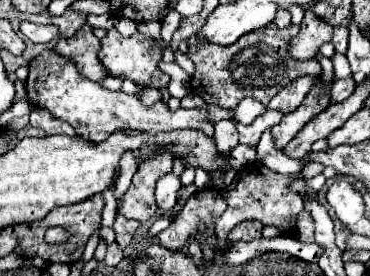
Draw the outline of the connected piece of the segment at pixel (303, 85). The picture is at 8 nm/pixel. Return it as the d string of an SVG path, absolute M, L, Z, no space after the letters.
M297 78L297 82L291 82L289 86L285 86L277 96L271 98L271 102L267 104L269 110L279 110L283 114L289 114L293 112L305 98L305 94L313 88L313 82L315 78Z

